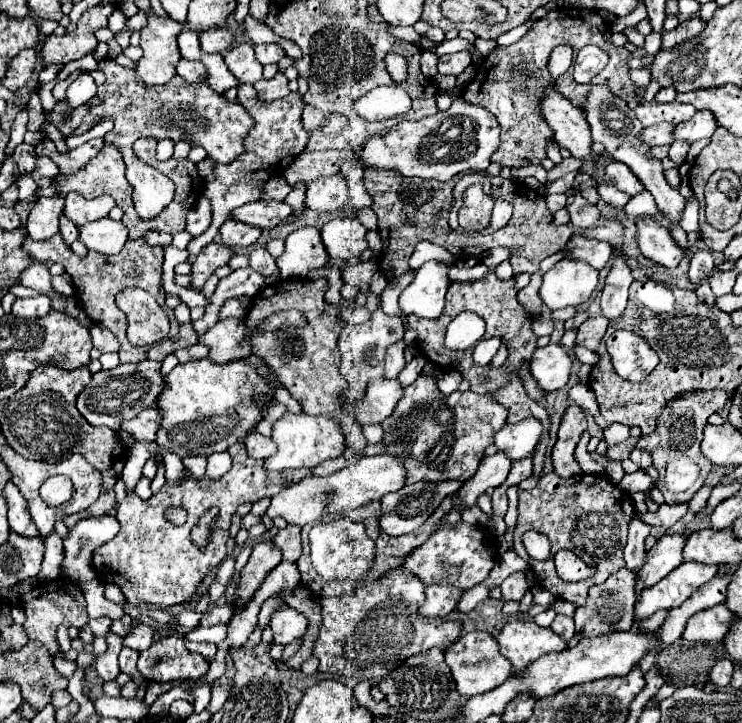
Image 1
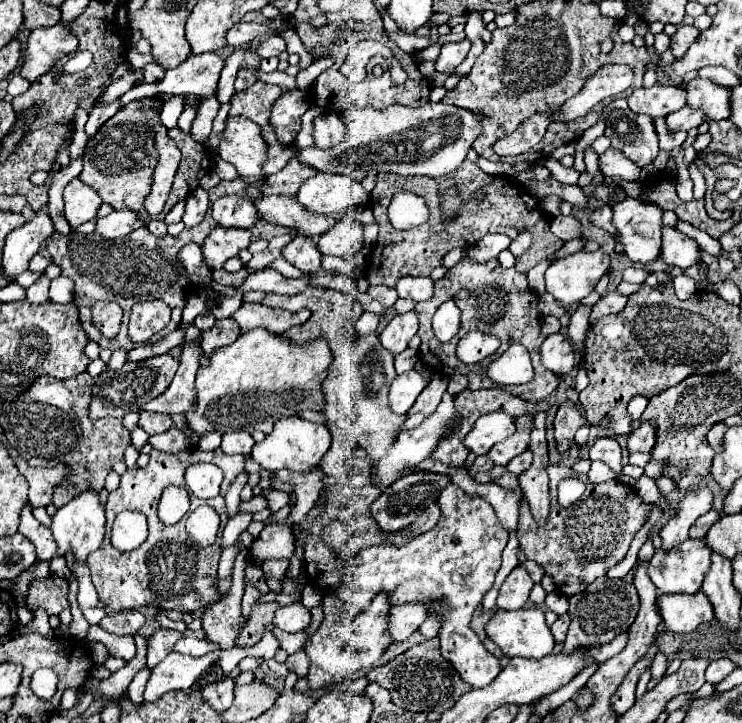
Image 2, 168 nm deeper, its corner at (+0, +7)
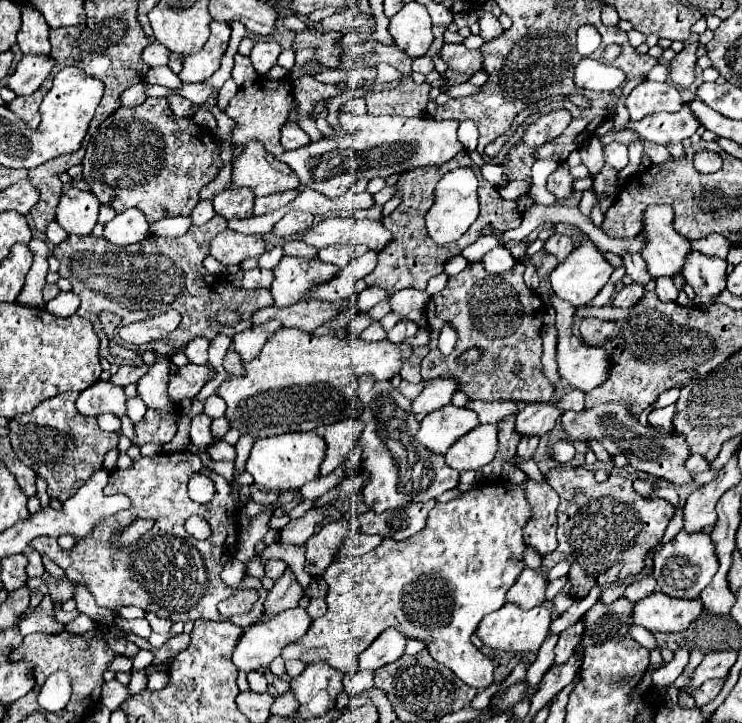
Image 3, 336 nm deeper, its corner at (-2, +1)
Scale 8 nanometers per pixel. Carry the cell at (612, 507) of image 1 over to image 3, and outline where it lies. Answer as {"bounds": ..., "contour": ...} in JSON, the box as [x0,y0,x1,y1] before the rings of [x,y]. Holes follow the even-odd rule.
{"bounds":[540,465,676,599],"contour":[[[558,465],[546,473],[546,479],[560,495],[558,549],[542,557],[540,571],[550,571],[552,565],[568,561],[572,565],[570,595],[574,599],[586,597],[594,585],[606,587],[624,583],[644,571],[648,553],[660,543],[676,511],[666,499],[642,499],[632,489],[632,481],[618,475],[610,475],[608,481],[596,483],[594,473],[584,467]]]}

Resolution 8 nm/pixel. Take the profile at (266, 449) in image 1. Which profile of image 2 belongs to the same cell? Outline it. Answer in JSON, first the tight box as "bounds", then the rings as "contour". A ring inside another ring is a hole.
{"bounds":[222,431,254,455],"contour":[[[236,431],[236,433],[226,433],[224,439],[222,439],[222,451],[228,453],[228,455],[236,455],[236,453],[242,453],[242,455],[250,455],[252,447],[254,447],[254,439],[248,431]]]}

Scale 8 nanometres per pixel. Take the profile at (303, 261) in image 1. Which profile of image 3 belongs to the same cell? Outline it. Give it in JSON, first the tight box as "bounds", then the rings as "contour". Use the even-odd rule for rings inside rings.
{"bounds":[270,255,338,307],"contour":[[[288,255],[282,257],[282,261],[274,269],[274,283],[270,287],[274,305],[286,307],[302,301],[314,285],[330,281],[334,273],[338,273],[338,267],[322,263],[320,259],[302,259]]]}

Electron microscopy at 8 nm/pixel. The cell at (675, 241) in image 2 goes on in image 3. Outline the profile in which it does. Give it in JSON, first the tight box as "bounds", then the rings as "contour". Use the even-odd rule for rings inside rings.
{"bounds":[684,251,726,309],"contour":[[[698,251],[686,257],[684,279],[700,297],[700,303],[696,303],[700,309],[710,309],[716,295],[726,289],[726,267],[726,261],[702,255]]]}

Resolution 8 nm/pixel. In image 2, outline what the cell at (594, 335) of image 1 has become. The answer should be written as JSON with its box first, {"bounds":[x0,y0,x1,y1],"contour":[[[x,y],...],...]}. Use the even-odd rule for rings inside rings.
{"bounds":[590,291,628,323],"contour":[[[616,291],[600,297],[600,301],[592,307],[592,313],[590,313],[590,323],[596,323],[600,317],[604,315],[610,315],[610,313],[618,313],[624,309],[628,297],[626,295],[620,295]]]}

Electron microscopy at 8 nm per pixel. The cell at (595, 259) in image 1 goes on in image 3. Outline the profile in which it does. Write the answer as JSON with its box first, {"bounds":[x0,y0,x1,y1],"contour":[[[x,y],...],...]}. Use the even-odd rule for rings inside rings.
{"bounds":[642,205,692,279],"contour":[[[654,205],[644,213],[642,233],[648,237],[648,243],[642,257],[654,279],[682,275],[686,255],[692,253],[690,241],[674,231],[672,219],[674,213],[670,205]]]}

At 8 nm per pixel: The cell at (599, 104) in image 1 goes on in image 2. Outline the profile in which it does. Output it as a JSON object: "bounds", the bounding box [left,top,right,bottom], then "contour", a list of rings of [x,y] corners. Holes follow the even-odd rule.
{"bounds":[604,109,658,167],"contour":[[[616,109],[608,117],[604,135],[612,139],[614,149],[620,149],[638,167],[650,165],[658,155],[658,135],[648,115]]]}

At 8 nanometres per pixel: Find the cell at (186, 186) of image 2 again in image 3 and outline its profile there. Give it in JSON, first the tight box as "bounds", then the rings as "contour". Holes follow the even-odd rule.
{"bounds":[82,97,222,223],"contour":[[[148,97],[142,105],[118,109],[114,115],[102,121],[86,149],[82,175],[100,203],[112,205],[116,213],[122,213],[128,207],[138,207],[146,215],[146,221],[152,223],[162,217],[188,215],[200,199],[200,189],[216,179],[222,165],[220,143],[212,131],[206,133],[206,129],[198,129],[192,119],[176,117],[166,97]]]}

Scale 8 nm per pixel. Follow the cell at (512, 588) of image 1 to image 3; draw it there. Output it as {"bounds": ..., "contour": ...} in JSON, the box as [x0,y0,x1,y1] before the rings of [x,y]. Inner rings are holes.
{"bounds":[506,569,548,609],"contour":[[[524,569],[514,587],[506,593],[506,601],[520,605],[522,609],[530,609],[542,605],[546,601],[546,587],[548,579],[544,573],[534,569]]]}

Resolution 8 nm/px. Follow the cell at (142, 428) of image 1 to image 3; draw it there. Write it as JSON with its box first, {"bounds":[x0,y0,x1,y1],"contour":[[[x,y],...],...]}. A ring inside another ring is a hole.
{"bounds":[132,407,178,445],"contour":[[[174,407],[170,413],[162,415],[156,409],[148,409],[146,415],[142,417],[142,421],[138,421],[134,425],[134,433],[136,437],[132,439],[132,445],[144,445],[144,443],[156,443],[156,445],[164,445],[168,441],[172,441],[172,437],[176,435],[176,419],[178,419],[178,409]]]}

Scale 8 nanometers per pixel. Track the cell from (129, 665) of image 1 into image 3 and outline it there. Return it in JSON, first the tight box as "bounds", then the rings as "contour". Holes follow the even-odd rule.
{"bounds":[110,655,132,673],"contour":[[[118,655],[118,657],[112,661],[110,671],[114,671],[114,673],[118,673],[118,671],[122,671],[122,673],[130,673],[130,671],[132,671],[132,659],[128,659],[128,657],[120,657],[120,655]]]}

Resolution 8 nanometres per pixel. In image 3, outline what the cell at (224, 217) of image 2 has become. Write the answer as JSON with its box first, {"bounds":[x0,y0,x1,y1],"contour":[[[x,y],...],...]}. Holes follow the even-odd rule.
{"bounds":[212,187,254,219],"contour":[[[230,187],[218,195],[214,195],[212,199],[214,209],[218,215],[222,215],[224,219],[232,219],[232,217],[252,217],[252,205],[254,205],[254,193],[252,189],[246,187]]]}

